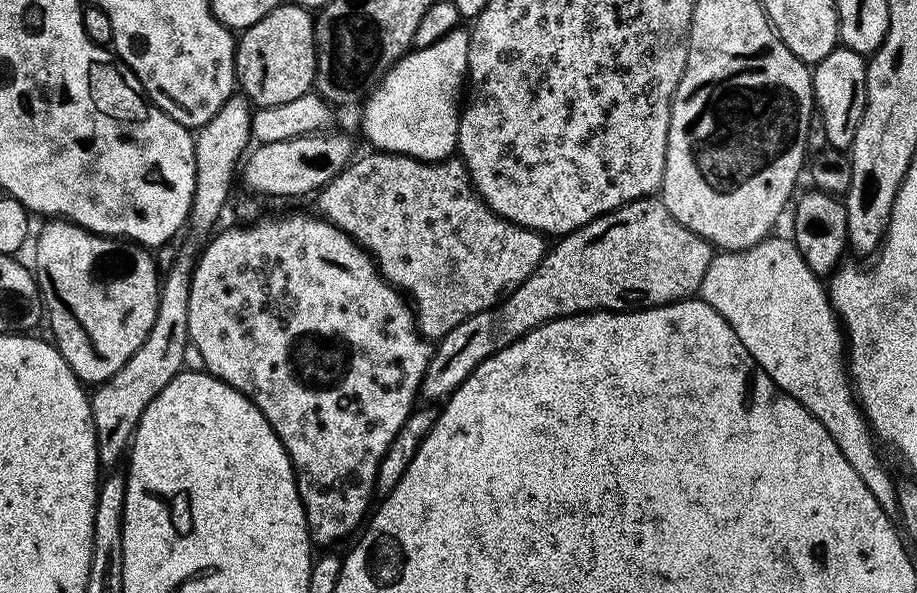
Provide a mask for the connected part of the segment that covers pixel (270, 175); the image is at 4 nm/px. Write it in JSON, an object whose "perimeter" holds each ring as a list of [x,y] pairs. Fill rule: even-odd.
{"perimeter":[[[344,132],[312,133],[295,136],[278,142],[259,143],[245,157],[240,170],[240,180],[245,186],[266,196],[302,196],[315,193],[327,186],[338,173],[344,171],[354,159],[352,140]]]}

